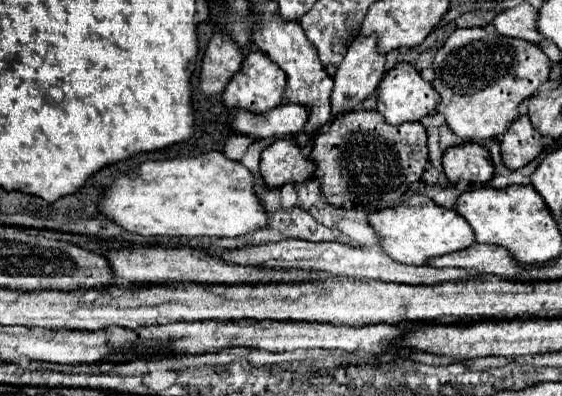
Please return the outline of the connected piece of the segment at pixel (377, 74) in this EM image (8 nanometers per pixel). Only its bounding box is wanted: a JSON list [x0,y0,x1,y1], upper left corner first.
[332,36,386,112]

